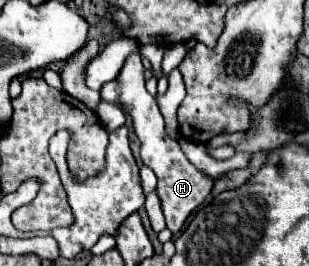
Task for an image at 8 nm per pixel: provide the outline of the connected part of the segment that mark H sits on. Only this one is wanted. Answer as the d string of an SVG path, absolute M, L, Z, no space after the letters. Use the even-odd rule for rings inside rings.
M134 52L126 58L120 74L112 80L106 82L102 86L102 98L120 106L124 112L128 112L134 120L134 132L142 142L142 162L148 166L156 174L158 178L158 186L156 186L156 194L162 202L162 212L166 218L166 228L170 232L178 232L186 218L206 200L206 196L210 194L214 180L198 170L188 158L186 154L180 150L180 144L176 140L172 140L166 130L164 130L164 118L158 110L158 104L154 100L154 96L148 94L146 86L144 86L144 66L140 62L140 54Z

